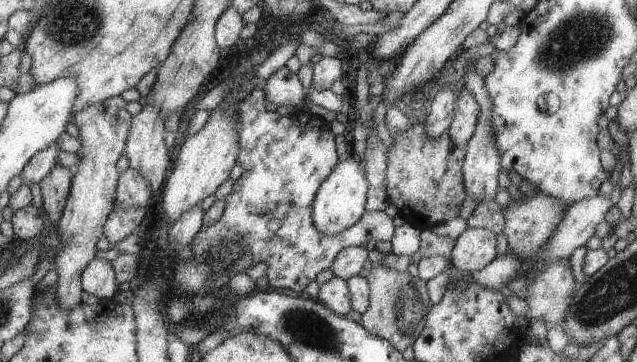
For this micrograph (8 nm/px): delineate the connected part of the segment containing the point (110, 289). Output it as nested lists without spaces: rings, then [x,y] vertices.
[[[94,257],[94,260],[86,266],[81,274],[81,286],[86,294],[93,295],[97,301],[102,298],[110,300],[118,290],[116,280],[114,280],[112,262]]]

